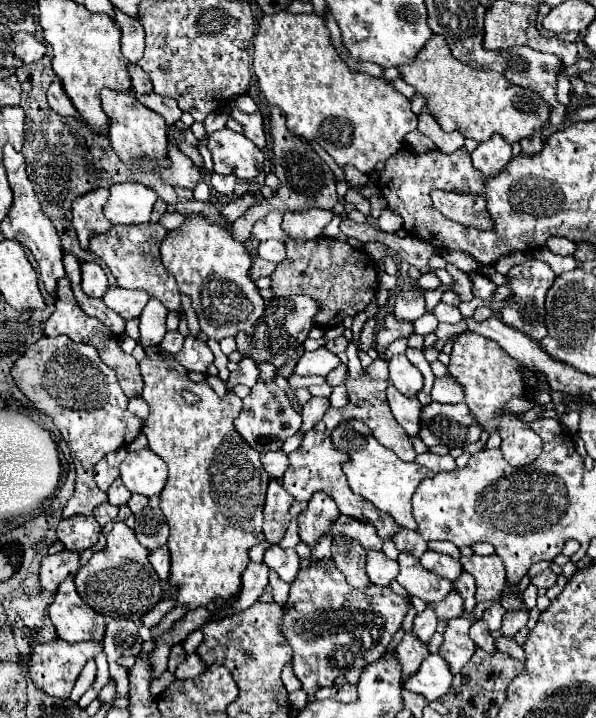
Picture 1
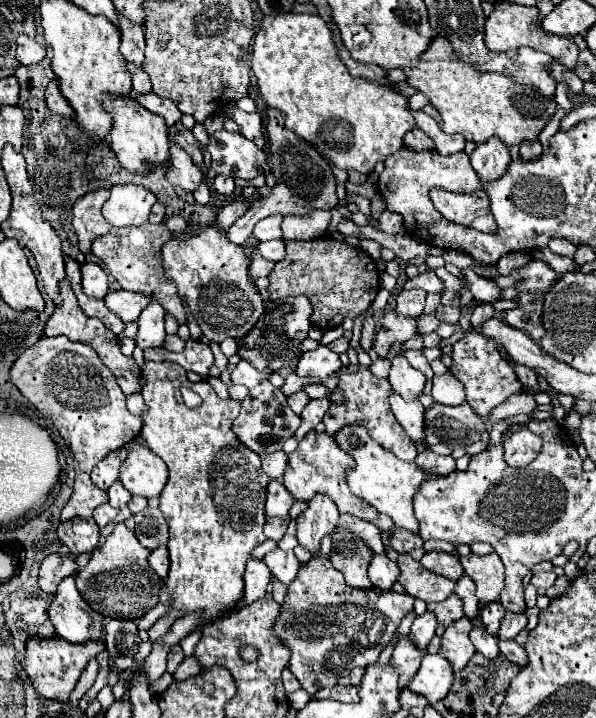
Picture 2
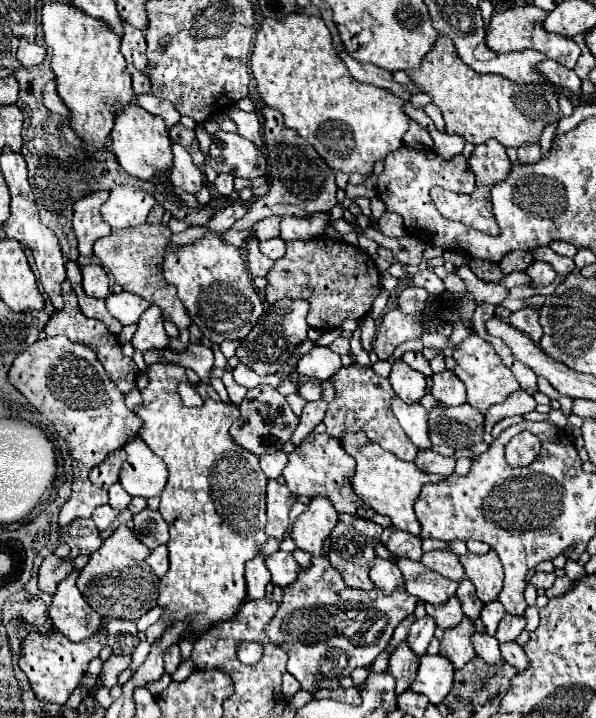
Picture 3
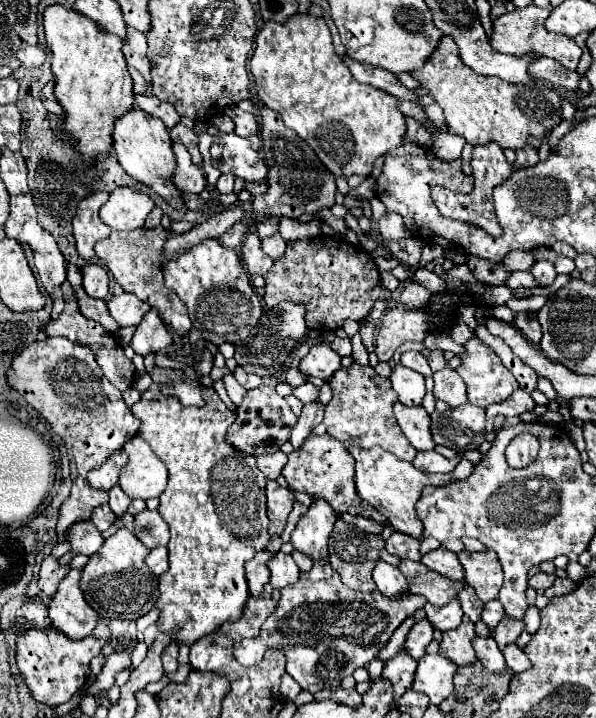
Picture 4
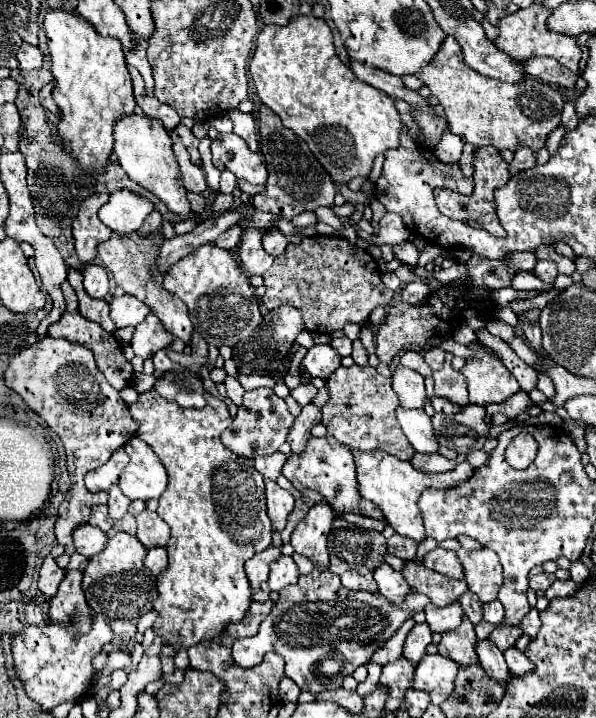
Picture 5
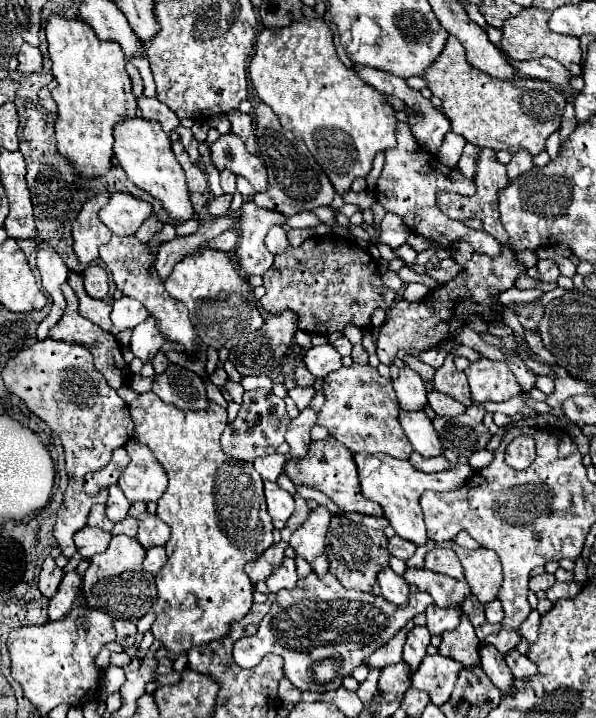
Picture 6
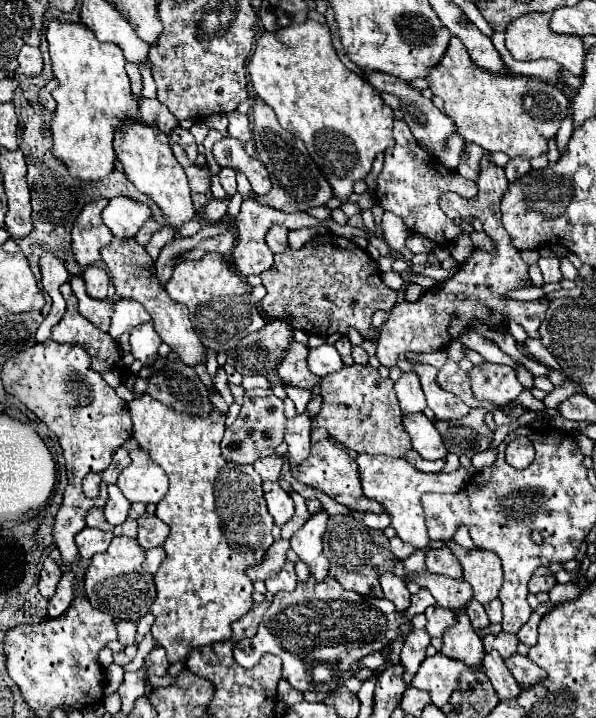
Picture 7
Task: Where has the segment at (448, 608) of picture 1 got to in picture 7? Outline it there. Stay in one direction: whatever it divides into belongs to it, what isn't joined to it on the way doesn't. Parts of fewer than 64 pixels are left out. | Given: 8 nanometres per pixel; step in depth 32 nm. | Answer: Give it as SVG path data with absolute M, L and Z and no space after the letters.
M430 606L426 612L426 632L432 636L432 638L440 638L444 634L446 628L450 628L450 624L456 622L456 616L452 610L444 610L442 606Z

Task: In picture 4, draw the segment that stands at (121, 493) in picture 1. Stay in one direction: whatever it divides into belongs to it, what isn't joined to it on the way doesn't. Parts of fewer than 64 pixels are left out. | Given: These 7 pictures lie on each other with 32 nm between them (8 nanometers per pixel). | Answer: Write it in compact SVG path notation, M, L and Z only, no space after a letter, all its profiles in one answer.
M116 484L116 486L112 486L108 494L110 494L110 502L108 502L108 506L110 506L110 510L114 512L114 516L116 516L116 518L120 518L120 516L128 510L128 506L130 506L130 502L132 502L132 500L130 500L122 490L120 490L120 486L118 486L118 484Z

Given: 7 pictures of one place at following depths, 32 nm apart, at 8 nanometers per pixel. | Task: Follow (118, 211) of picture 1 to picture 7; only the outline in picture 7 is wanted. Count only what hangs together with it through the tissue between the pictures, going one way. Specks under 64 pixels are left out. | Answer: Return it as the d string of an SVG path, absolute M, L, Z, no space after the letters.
M124 196L110 200L102 212L104 224L112 230L116 238L134 238L150 216L152 212L146 204L134 202Z

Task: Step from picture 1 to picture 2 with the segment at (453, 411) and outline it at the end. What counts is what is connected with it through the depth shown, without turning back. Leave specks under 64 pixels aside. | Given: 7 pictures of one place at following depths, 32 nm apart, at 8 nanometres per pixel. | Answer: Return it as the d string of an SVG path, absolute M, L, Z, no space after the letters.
M464 402L460 406L434 404L426 410L426 442L466 448L480 440L484 432L482 418Z

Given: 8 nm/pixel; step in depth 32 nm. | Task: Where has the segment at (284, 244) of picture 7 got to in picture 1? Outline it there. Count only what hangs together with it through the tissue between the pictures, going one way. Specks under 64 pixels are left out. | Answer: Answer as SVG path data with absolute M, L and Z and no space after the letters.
M276 240L260 242L260 246L258 246L258 256L260 256L260 258L264 258L264 260L268 260L268 262L280 264L280 262L286 258L284 242L276 242Z

